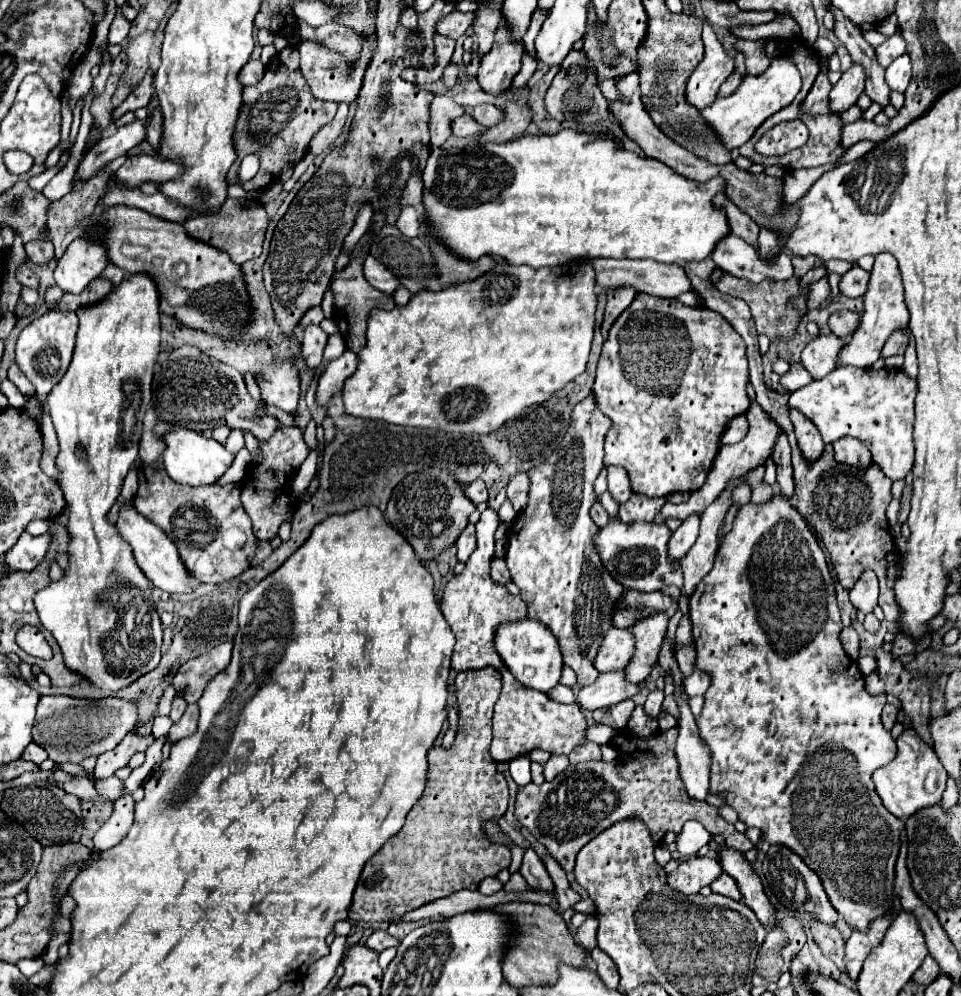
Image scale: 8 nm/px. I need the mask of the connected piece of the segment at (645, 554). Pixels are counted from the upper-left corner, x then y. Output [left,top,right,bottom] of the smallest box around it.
[593,520,683,592]

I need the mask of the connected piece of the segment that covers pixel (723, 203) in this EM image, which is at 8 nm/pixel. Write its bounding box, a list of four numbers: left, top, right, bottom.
[713,194,759,248]

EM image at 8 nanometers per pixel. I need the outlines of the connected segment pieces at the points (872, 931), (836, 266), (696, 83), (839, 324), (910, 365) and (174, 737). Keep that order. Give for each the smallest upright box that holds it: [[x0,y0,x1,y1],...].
[[845,898,899,980],[824,260,853,275],[685,22,735,110],[829,310,859,338],[903,334,917,378],[169,704,199,742]]

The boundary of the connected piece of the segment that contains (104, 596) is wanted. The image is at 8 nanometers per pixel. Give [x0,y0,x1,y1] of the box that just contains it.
[33,276,163,692]

